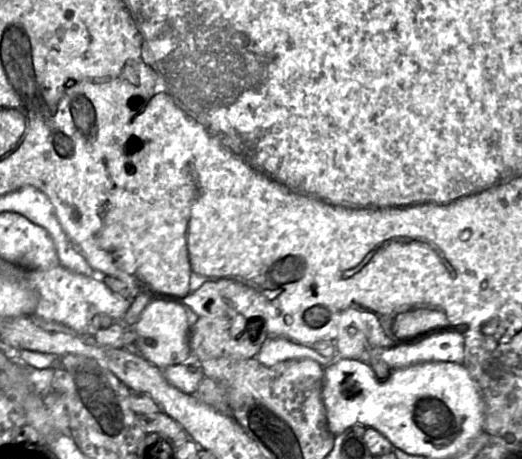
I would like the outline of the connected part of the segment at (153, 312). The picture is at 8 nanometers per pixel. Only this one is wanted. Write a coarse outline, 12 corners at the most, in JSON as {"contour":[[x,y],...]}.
{"contour":[[154,299],[134,328],[161,370],[192,359],[180,301]]}

